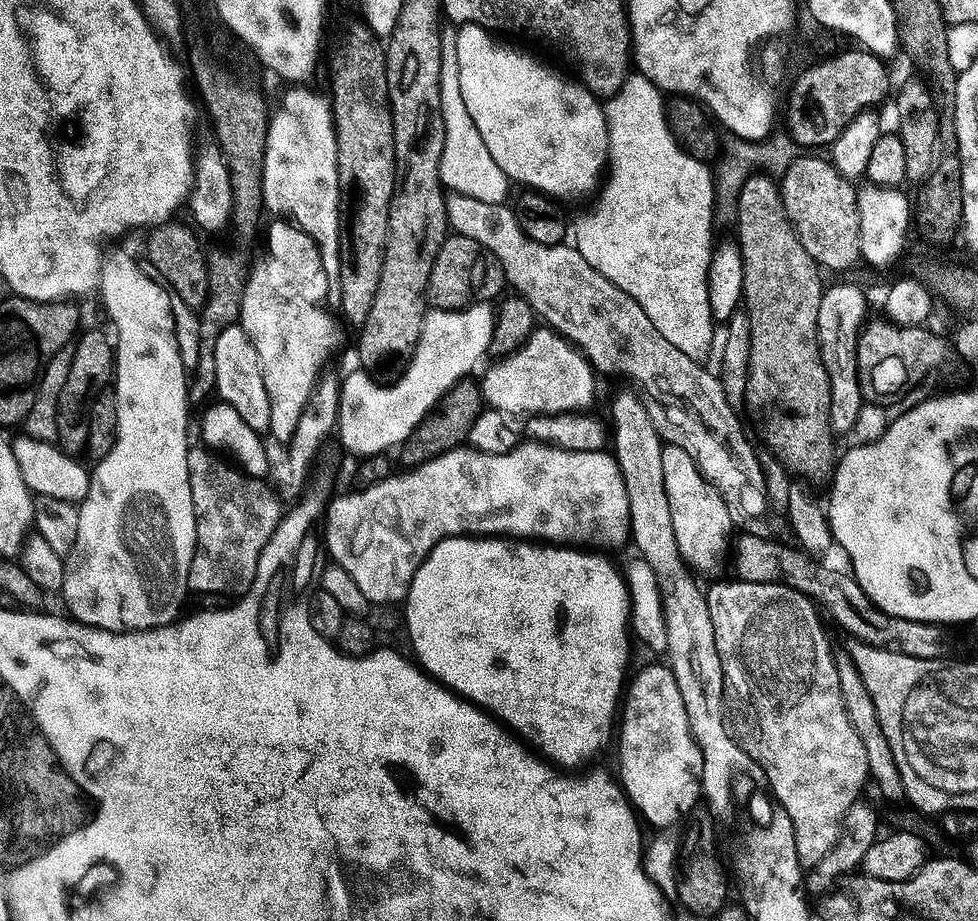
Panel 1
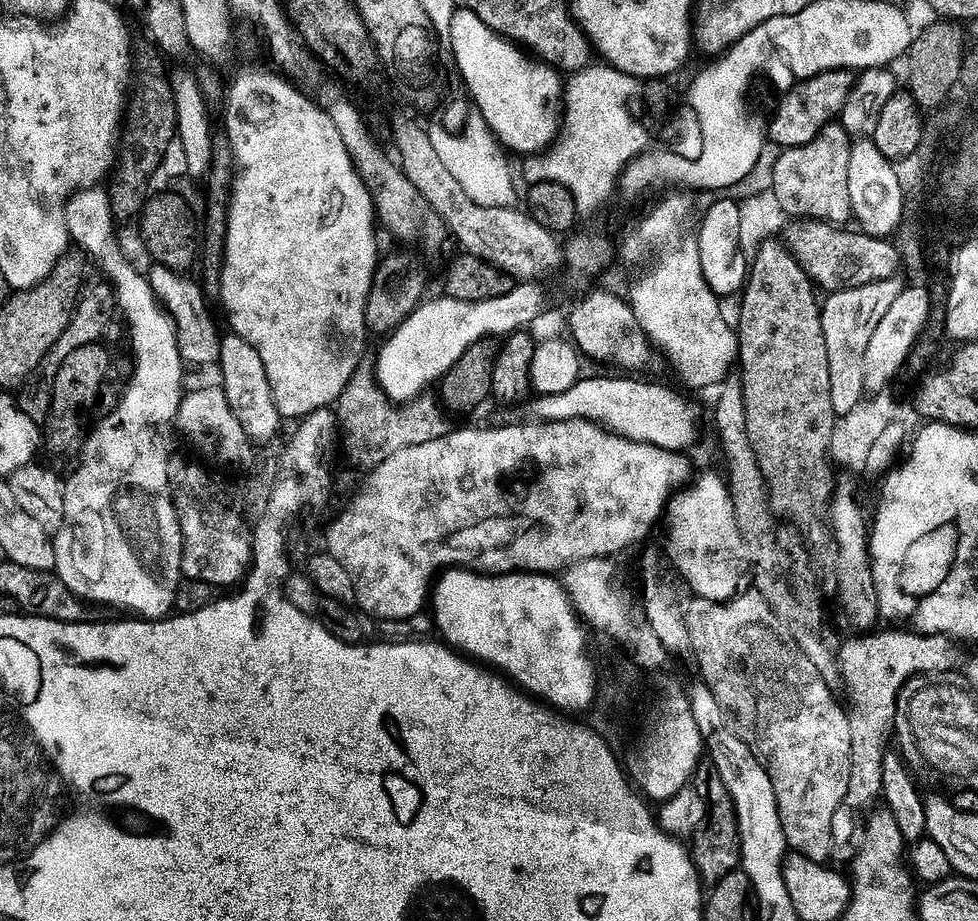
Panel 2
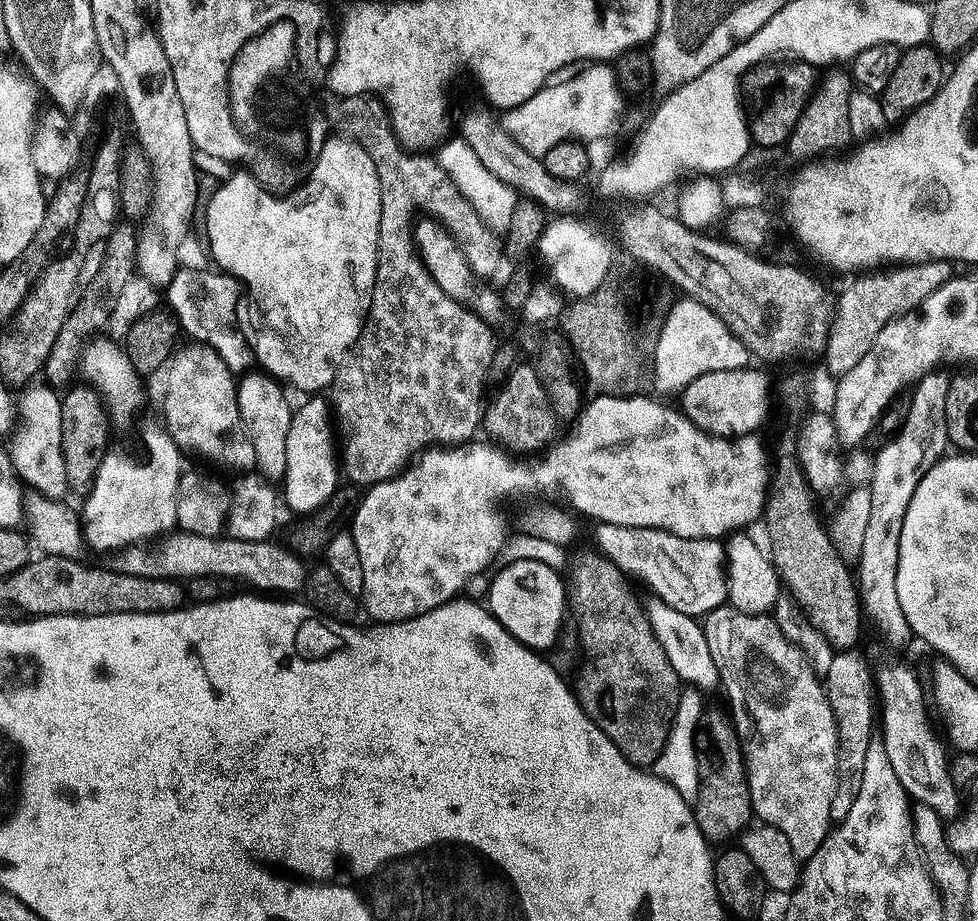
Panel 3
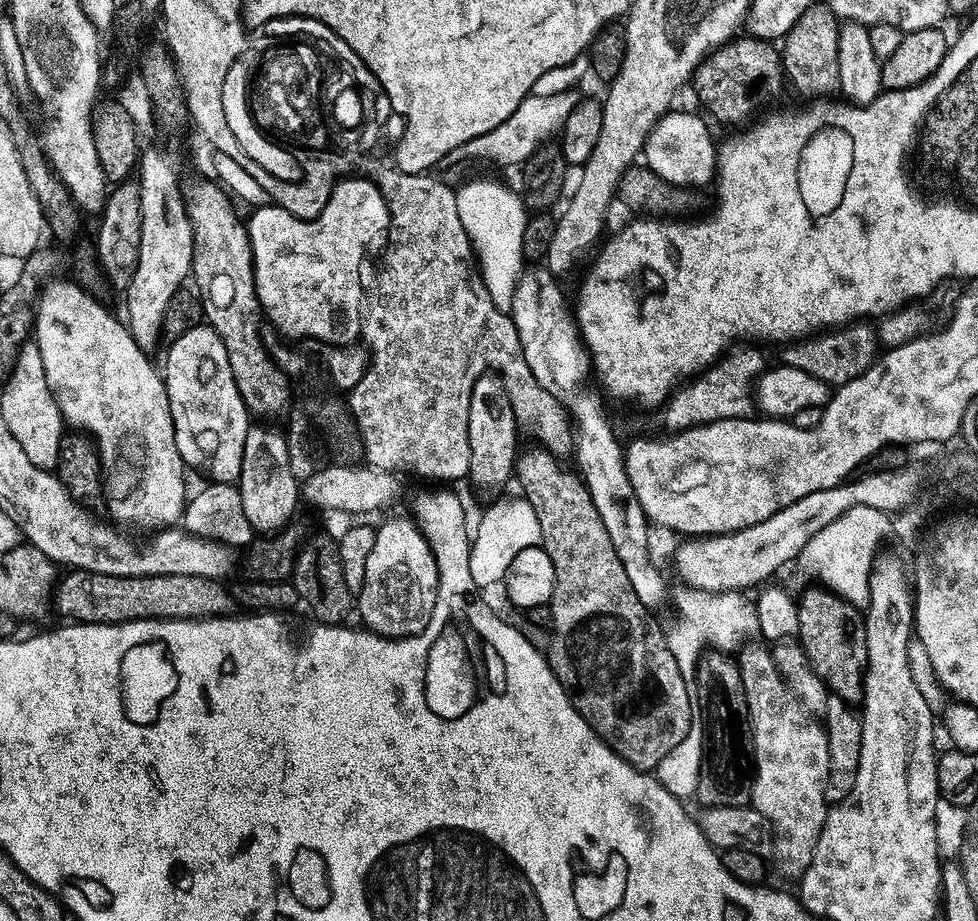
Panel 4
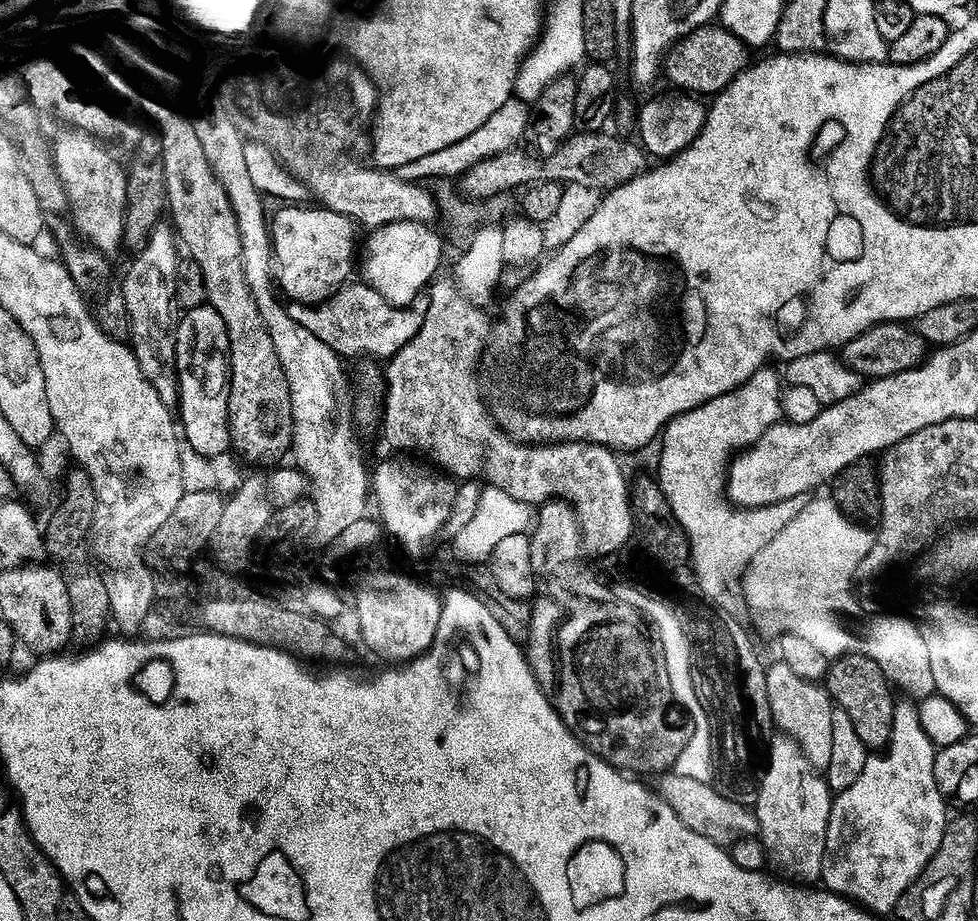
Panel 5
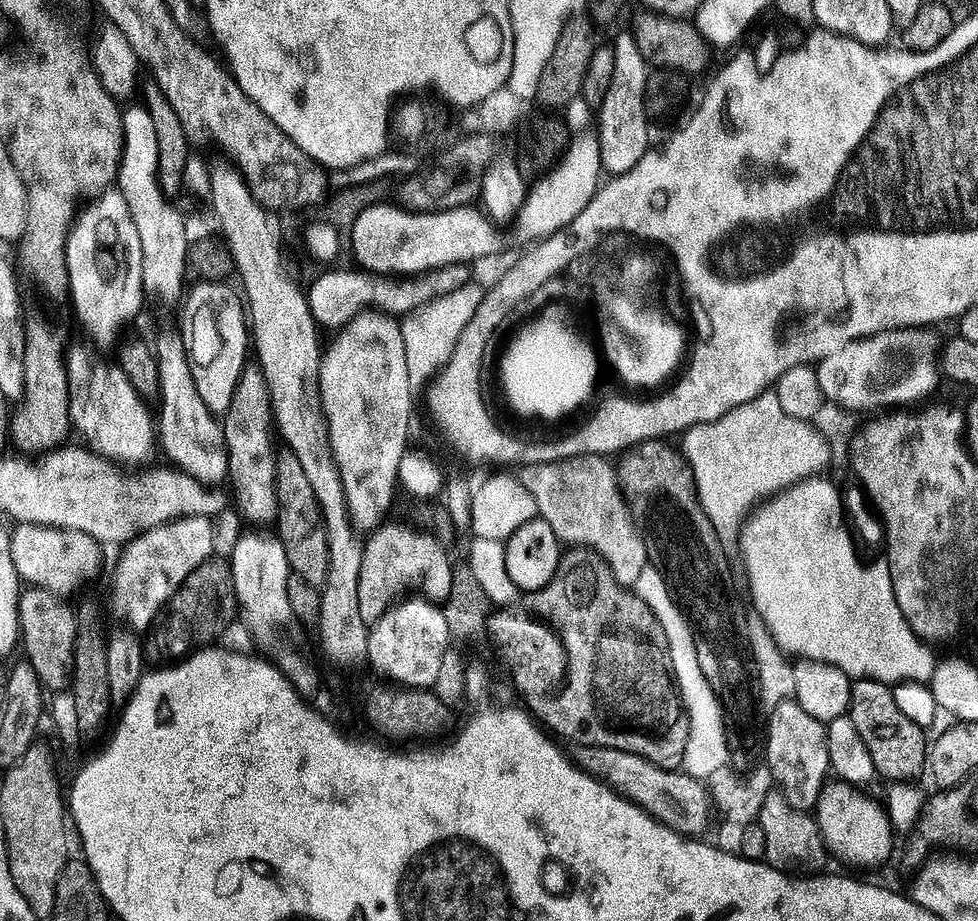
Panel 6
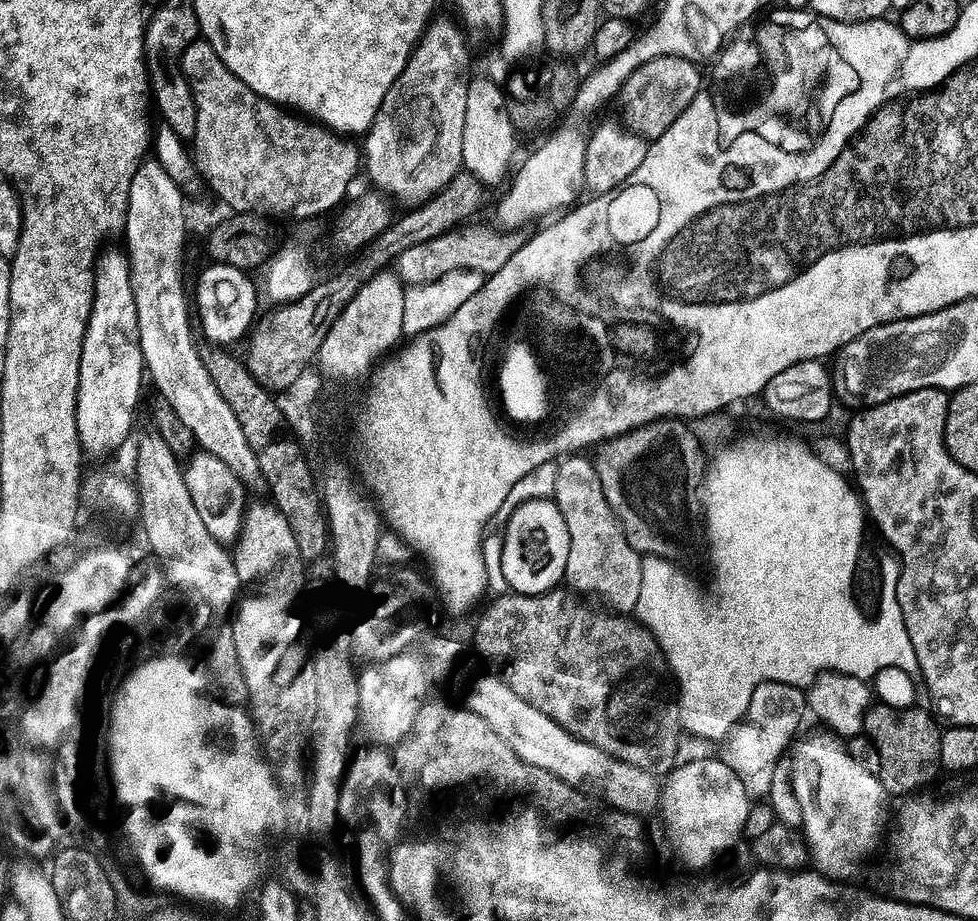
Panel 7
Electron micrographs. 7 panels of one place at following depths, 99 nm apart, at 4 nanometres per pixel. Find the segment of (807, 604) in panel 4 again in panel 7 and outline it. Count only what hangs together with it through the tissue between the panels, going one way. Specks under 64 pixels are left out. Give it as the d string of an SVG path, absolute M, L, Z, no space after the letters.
M880 702L869 709L864 719L863 731L880 755L878 777L892 798L908 798L923 793L920 791L927 784L942 776L942 728L931 711L923 712L921 708L892 709Z

